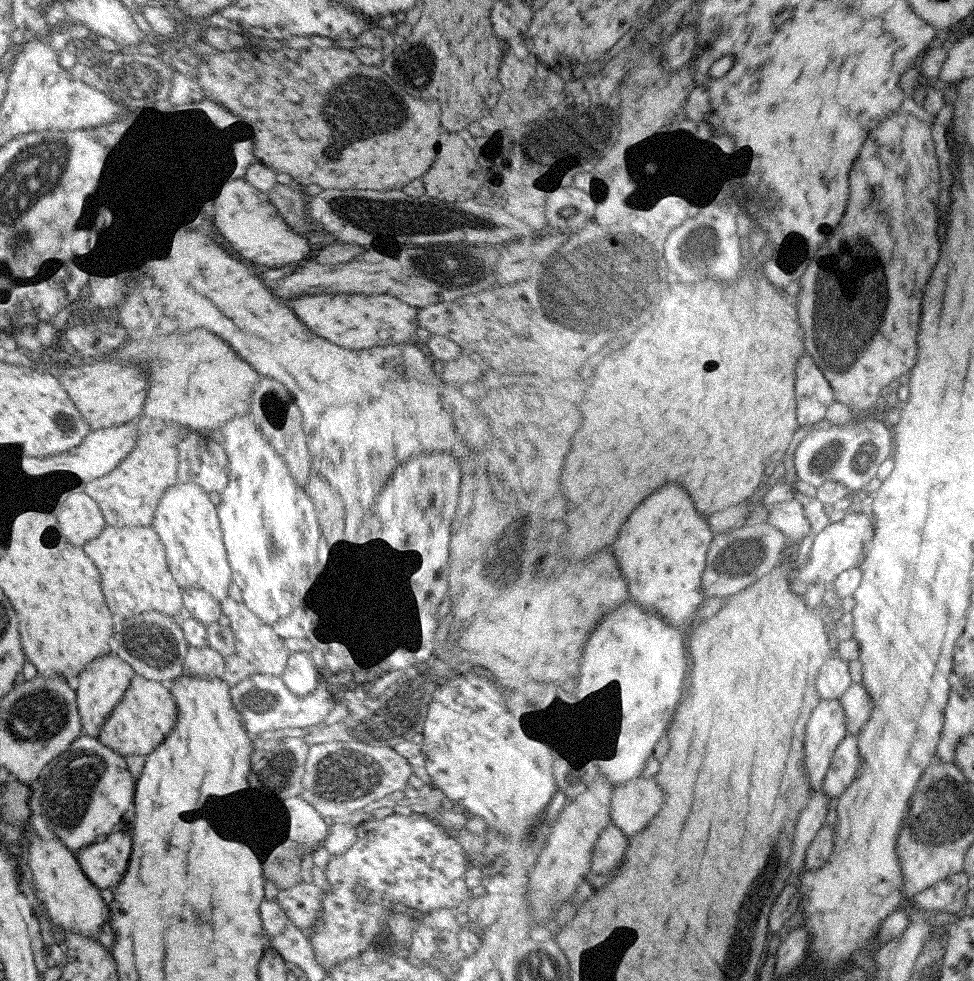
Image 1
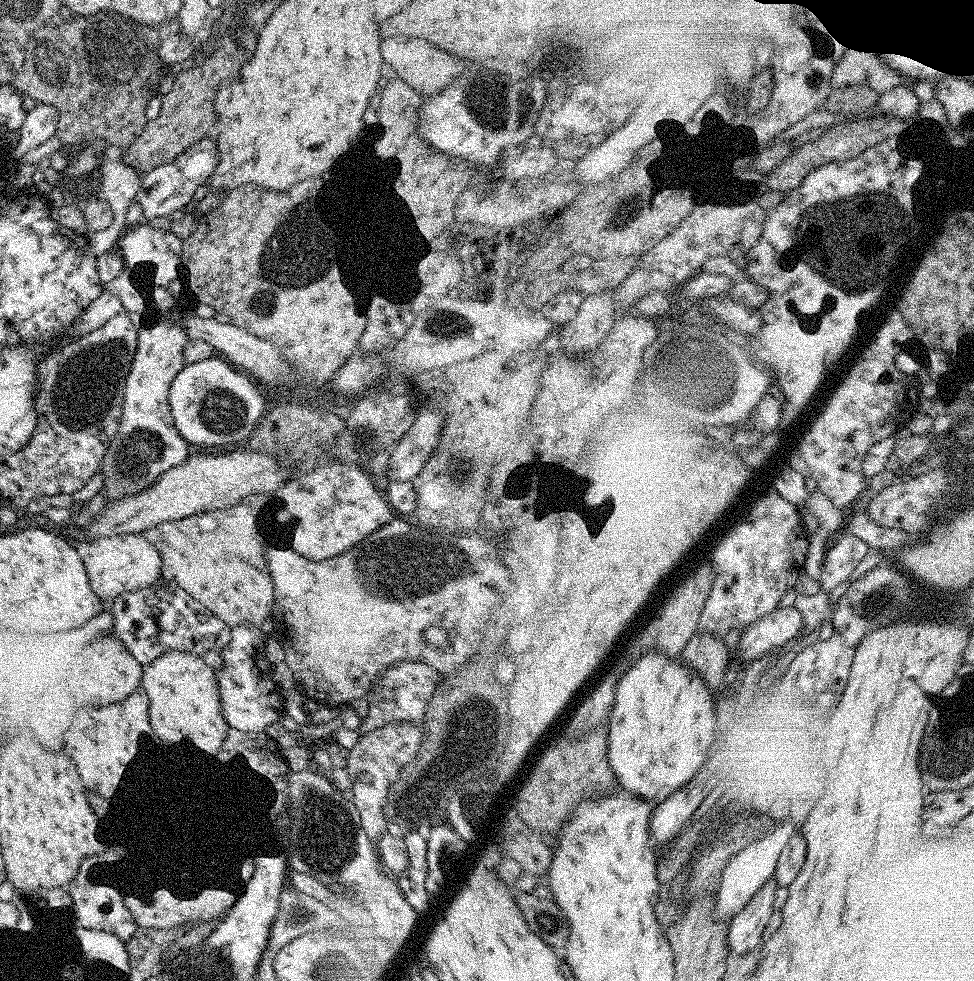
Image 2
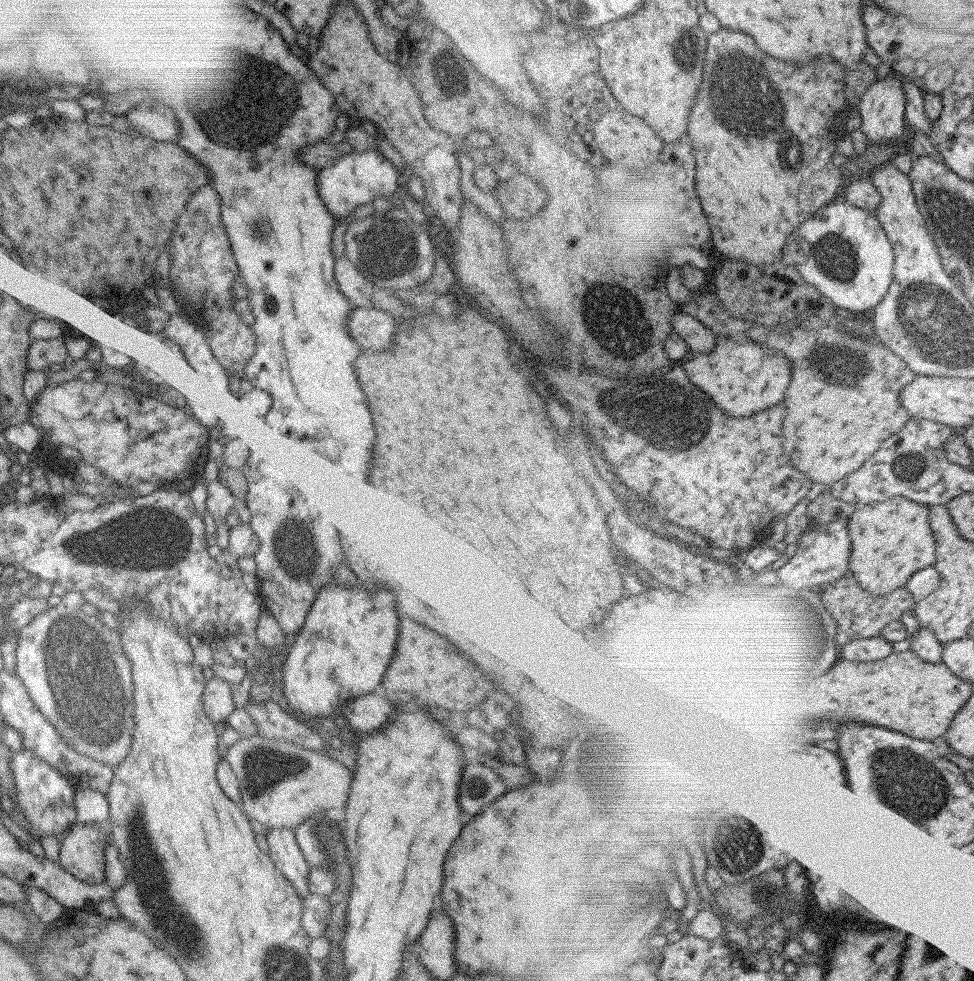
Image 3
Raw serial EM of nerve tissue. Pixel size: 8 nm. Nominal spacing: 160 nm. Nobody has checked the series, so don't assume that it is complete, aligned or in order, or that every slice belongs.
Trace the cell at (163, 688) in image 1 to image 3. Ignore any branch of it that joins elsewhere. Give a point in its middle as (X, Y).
(902, 693)

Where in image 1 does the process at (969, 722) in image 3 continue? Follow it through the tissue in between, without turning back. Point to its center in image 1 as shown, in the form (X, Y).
(101, 685)

